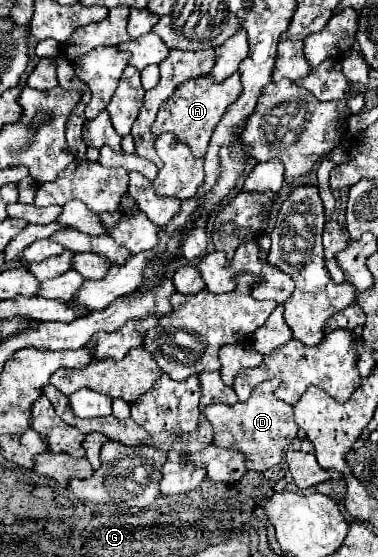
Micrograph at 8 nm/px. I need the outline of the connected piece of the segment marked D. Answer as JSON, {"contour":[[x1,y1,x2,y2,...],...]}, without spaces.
{"contour":[[267,380,259,384,249,396,247,402,229,404,215,404,205,408,205,416,213,426,213,444,219,448,233,448,243,452,247,470,269,470,277,466,289,444,297,438,297,424,293,420,293,408,273,396,279,380]]}

